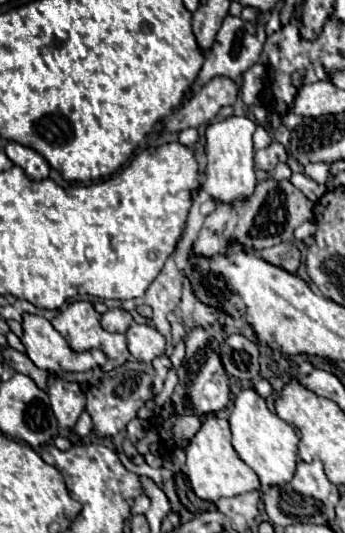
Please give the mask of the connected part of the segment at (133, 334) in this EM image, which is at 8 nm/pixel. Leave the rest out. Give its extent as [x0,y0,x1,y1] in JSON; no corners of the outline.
[125,323,165,363]

